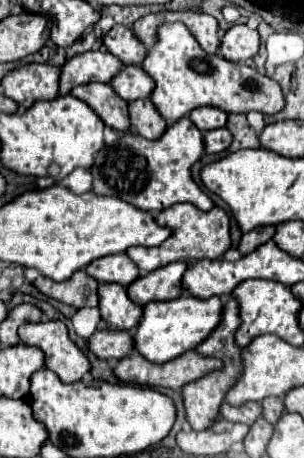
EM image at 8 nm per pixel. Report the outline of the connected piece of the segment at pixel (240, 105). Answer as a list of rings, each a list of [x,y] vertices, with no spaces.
[[[168,23],[158,29],[158,43],[148,51],[142,69],[154,79],[156,89],[150,99],[170,125],[204,105],[226,113],[258,111],[262,115],[276,115],[286,105],[284,91],[274,79],[246,67],[244,63],[232,63],[220,55],[206,55],[182,23]]]

